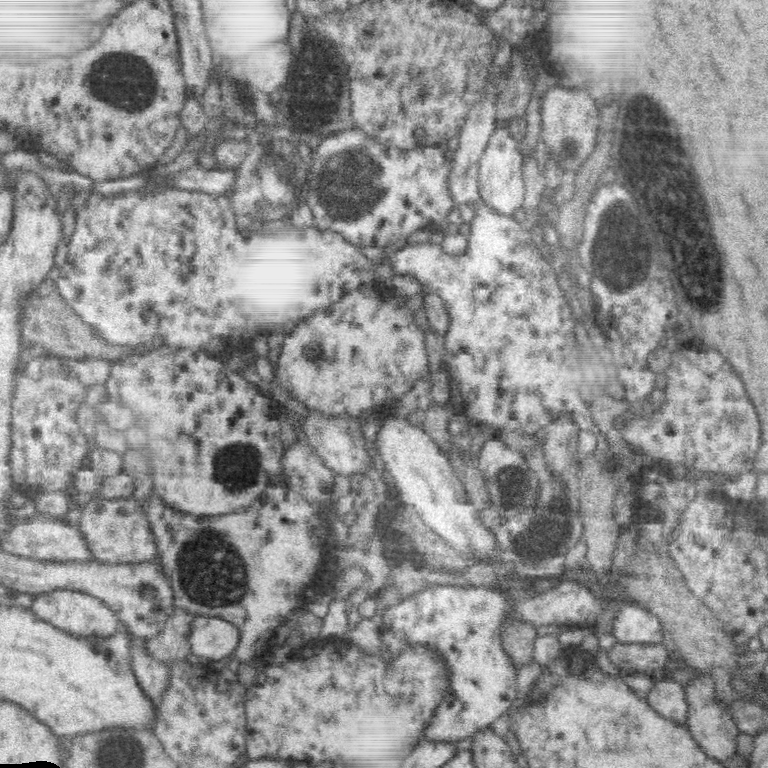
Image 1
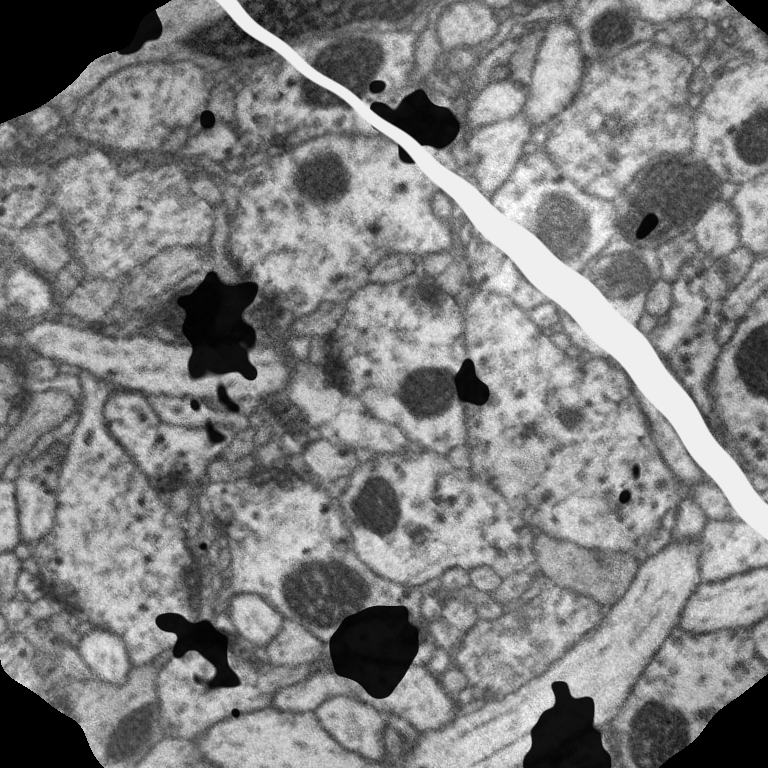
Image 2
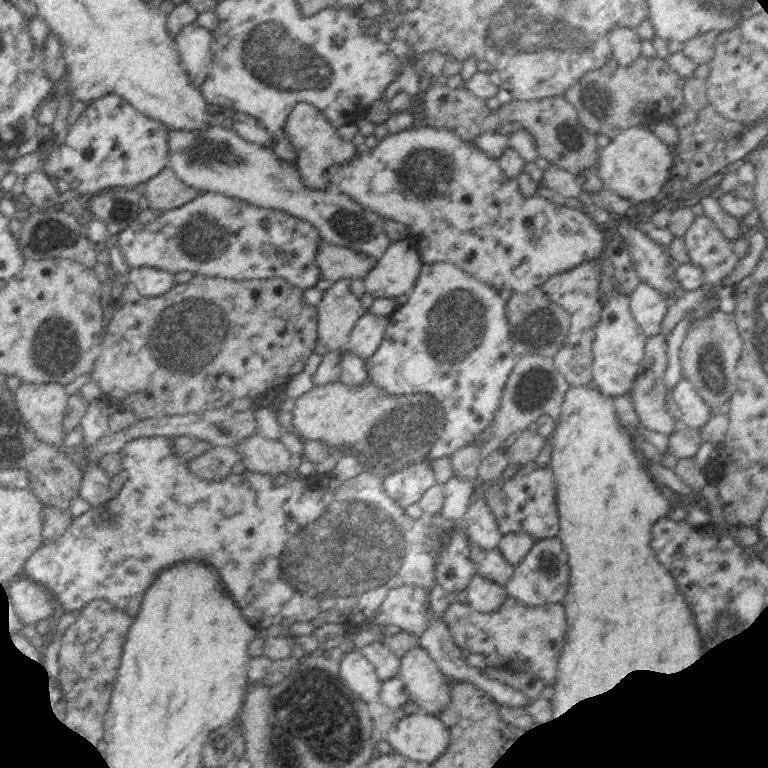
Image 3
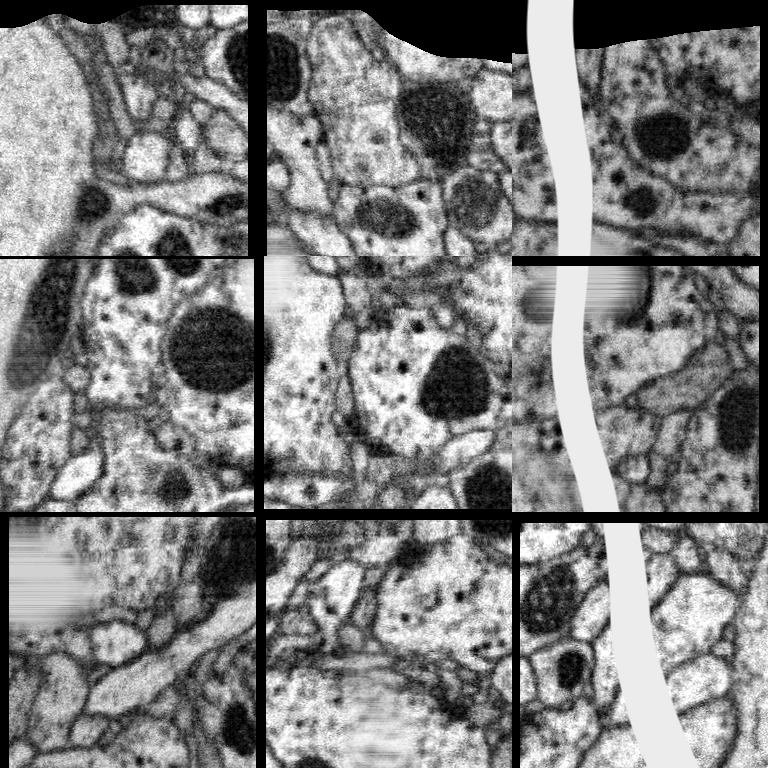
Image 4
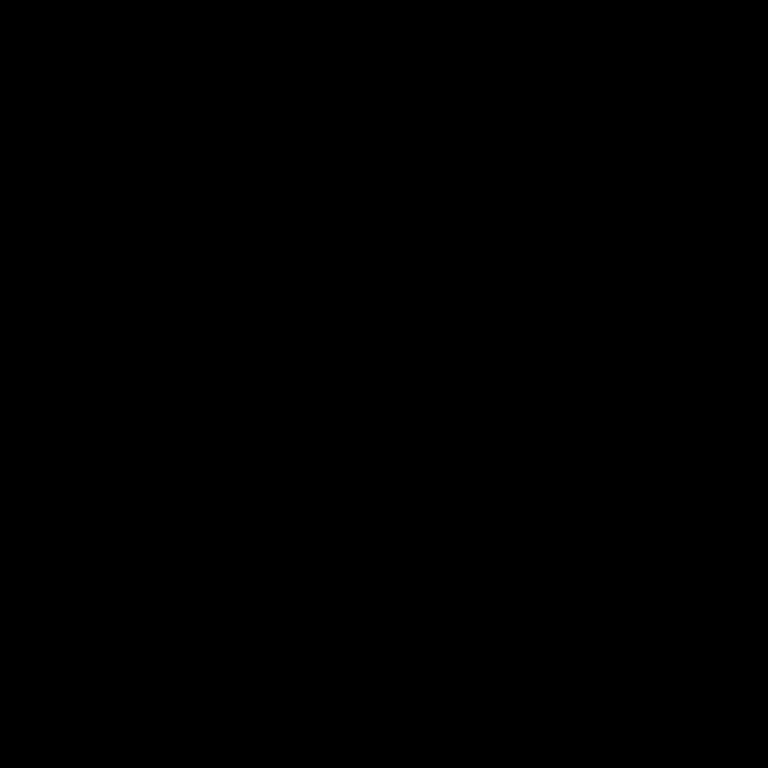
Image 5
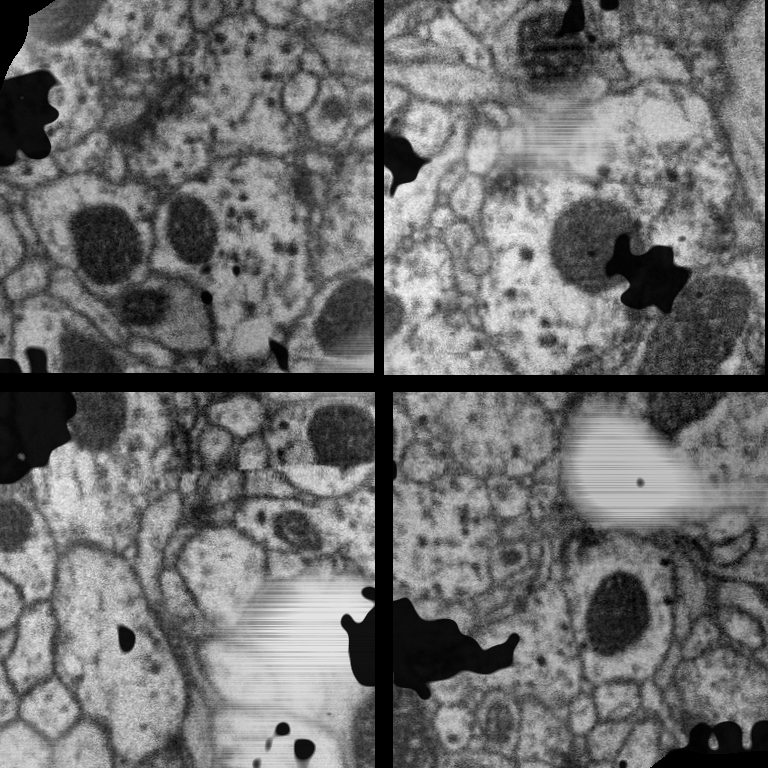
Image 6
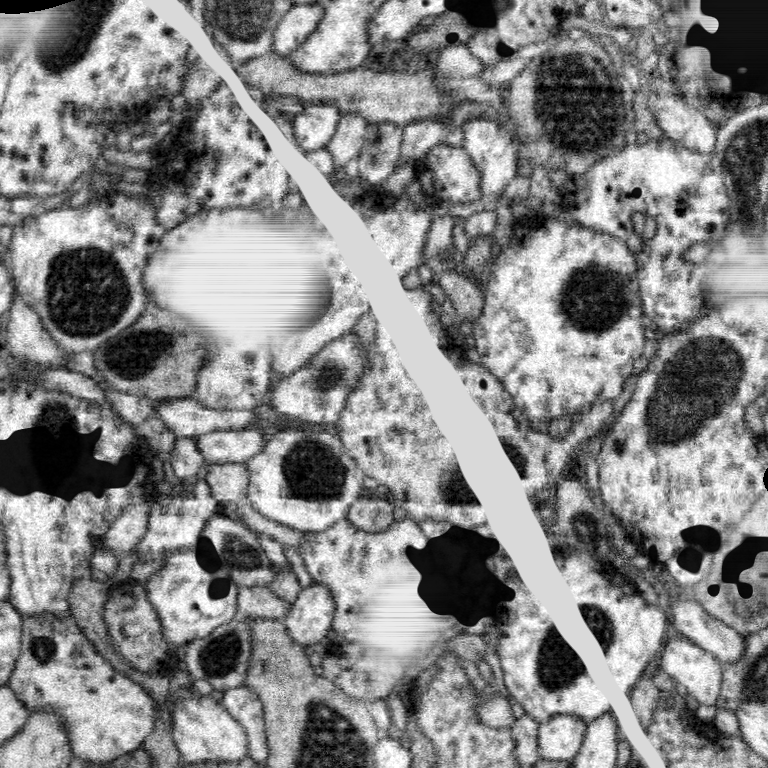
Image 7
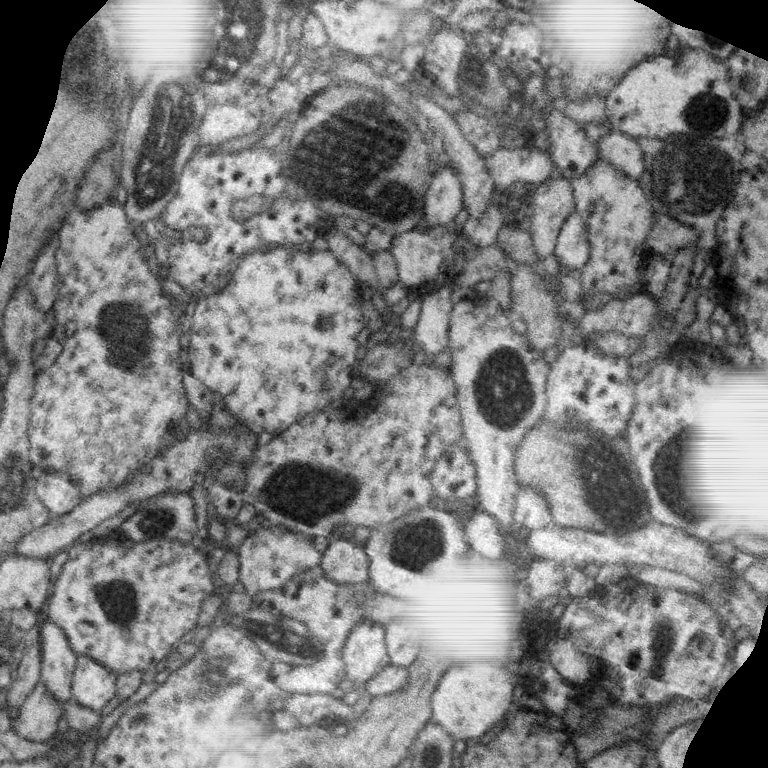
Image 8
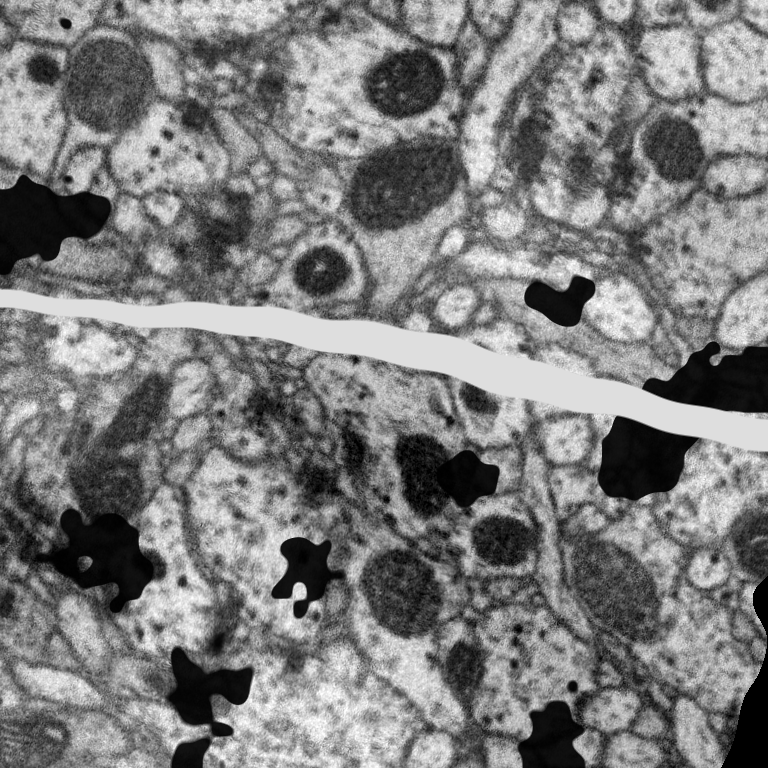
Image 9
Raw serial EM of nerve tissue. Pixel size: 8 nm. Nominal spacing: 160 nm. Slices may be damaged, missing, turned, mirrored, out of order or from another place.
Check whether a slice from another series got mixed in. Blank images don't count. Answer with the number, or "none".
3

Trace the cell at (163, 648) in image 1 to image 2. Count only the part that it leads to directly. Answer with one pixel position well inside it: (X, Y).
(295, 646)

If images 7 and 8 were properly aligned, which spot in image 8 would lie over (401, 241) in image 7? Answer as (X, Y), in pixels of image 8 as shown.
(459, 328)

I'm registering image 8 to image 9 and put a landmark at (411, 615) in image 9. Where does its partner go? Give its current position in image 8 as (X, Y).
(196, 474)

